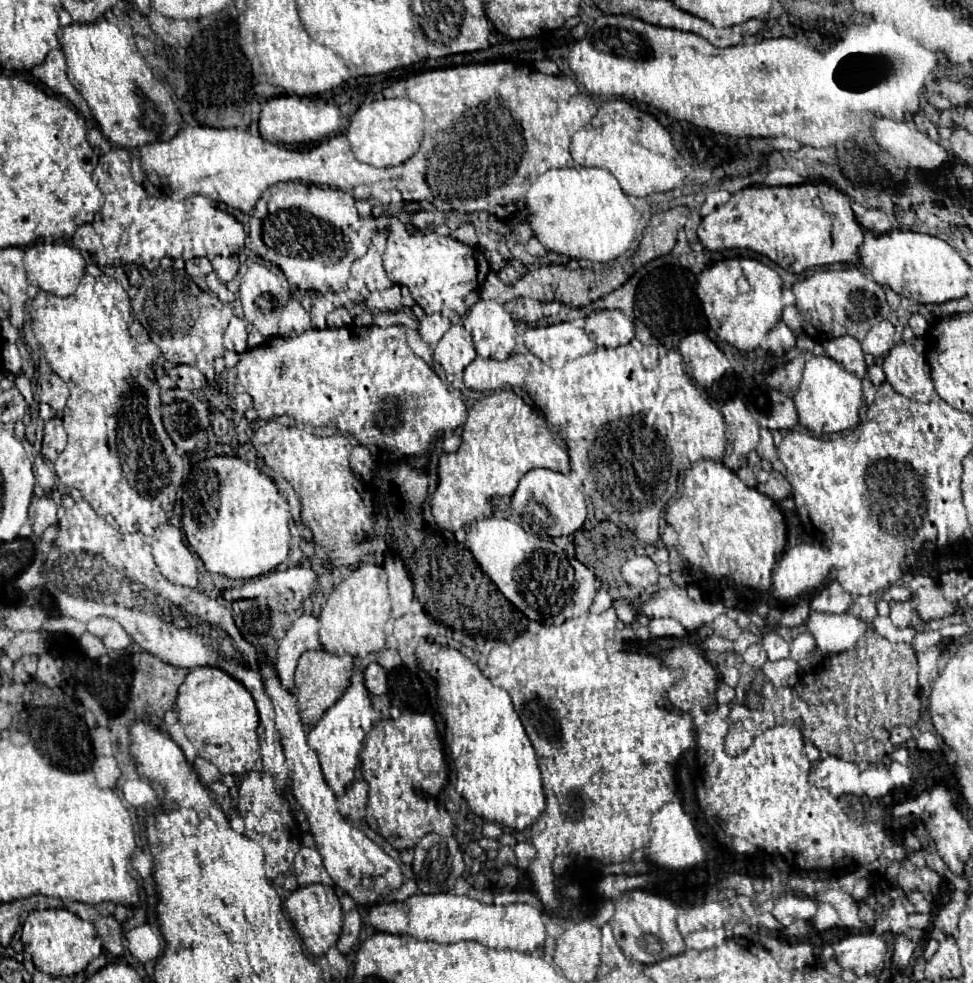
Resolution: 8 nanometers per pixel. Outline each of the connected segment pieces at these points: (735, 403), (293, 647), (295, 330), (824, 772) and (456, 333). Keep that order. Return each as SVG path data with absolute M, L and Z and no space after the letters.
M730 400L722 406L722 416L732 438L732 450L738 456L746 456L752 452L760 440L758 424L754 422L752 414L746 410L742 400Z
M300 616L298 620L294 620L292 628L286 632L286 636L278 646L276 676L288 692L292 692L292 680L298 658L306 650L320 650L318 622L314 616Z
M290 300L284 308L278 310L278 332L282 336L294 336L310 328L310 316L298 300Z
M824 758L812 768L812 784L830 790L834 796L842 794L860 794L858 782L858 766L854 762L846 762L840 758Z
M452 324L448 332L440 338L440 342L432 350L434 360L442 366L446 374L462 376L464 368L474 360L474 346L470 334L462 328L462 324Z

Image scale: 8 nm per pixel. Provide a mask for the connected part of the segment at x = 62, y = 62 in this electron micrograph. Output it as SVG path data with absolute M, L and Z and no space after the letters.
M54 48L52 52L48 52L44 64L38 64L32 74L36 78L40 78L44 84L48 84L54 92L62 94L80 114L90 116L90 108L84 102L84 98L80 96L80 92L70 84L68 74L66 74L66 56L62 54L60 48Z

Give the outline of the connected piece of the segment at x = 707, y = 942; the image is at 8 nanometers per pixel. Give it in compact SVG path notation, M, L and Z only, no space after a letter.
M706 928L706 930L694 930L694 932L690 932L690 934L686 934L686 936L682 936L682 940L685 942L686 950L698 950L698 952L704 952L704 950L708 950L708 948L716 948L716 946L720 946L722 942L726 942L726 940L736 940L736 944L738 944L738 939L725 939L720 932L716 932L715 928L713 928L711 932L711 928Z

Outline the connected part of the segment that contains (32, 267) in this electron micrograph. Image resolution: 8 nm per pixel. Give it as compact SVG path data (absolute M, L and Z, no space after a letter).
M36 242L32 246L26 248L26 260L24 260L24 268L26 268L26 276L28 282L44 292L56 294L56 296L70 296L82 276L84 276L84 268L86 268L86 260L82 258L80 250L68 244L56 244L56 242Z

